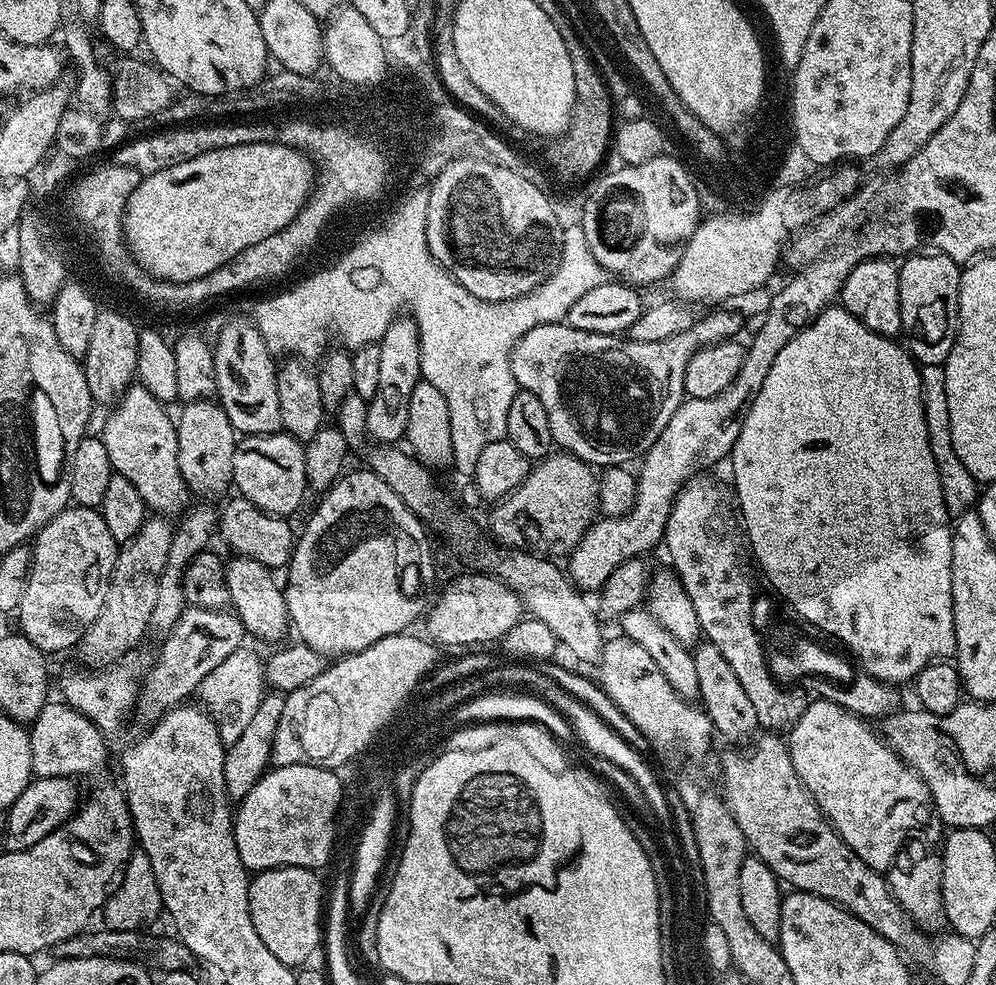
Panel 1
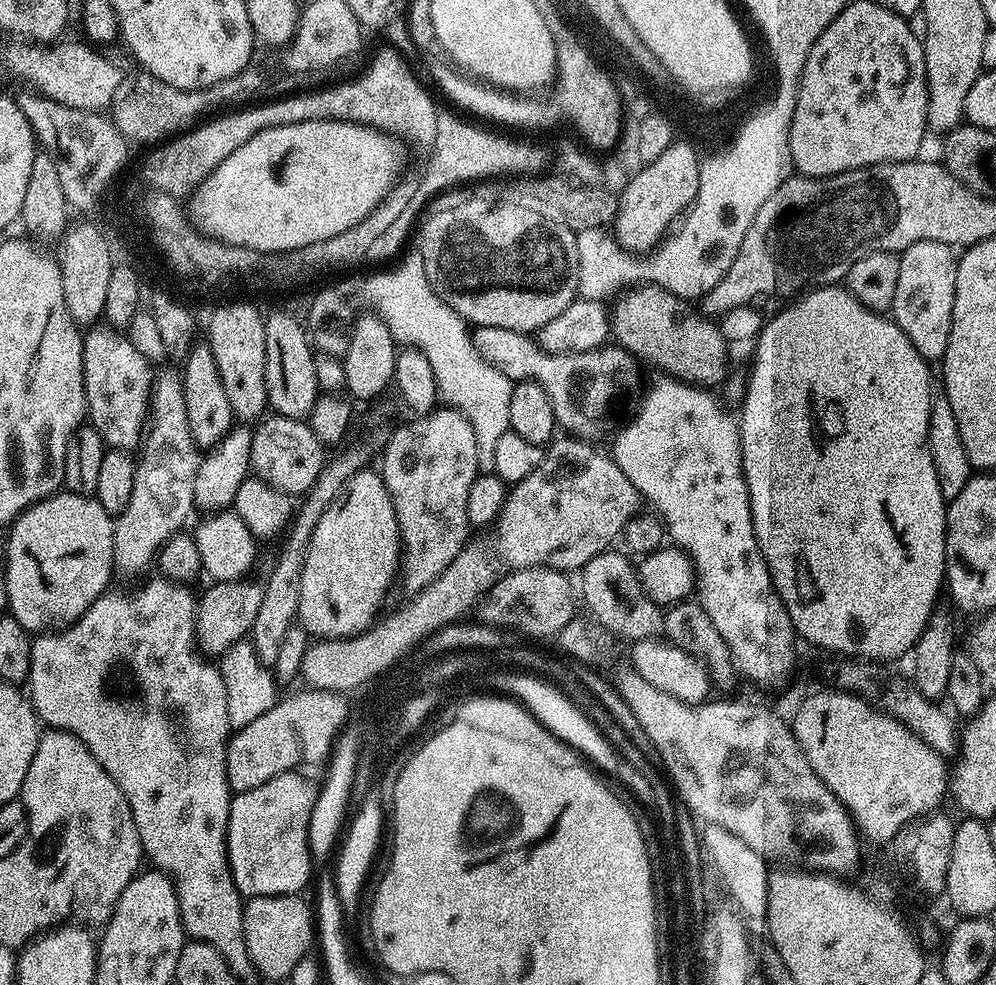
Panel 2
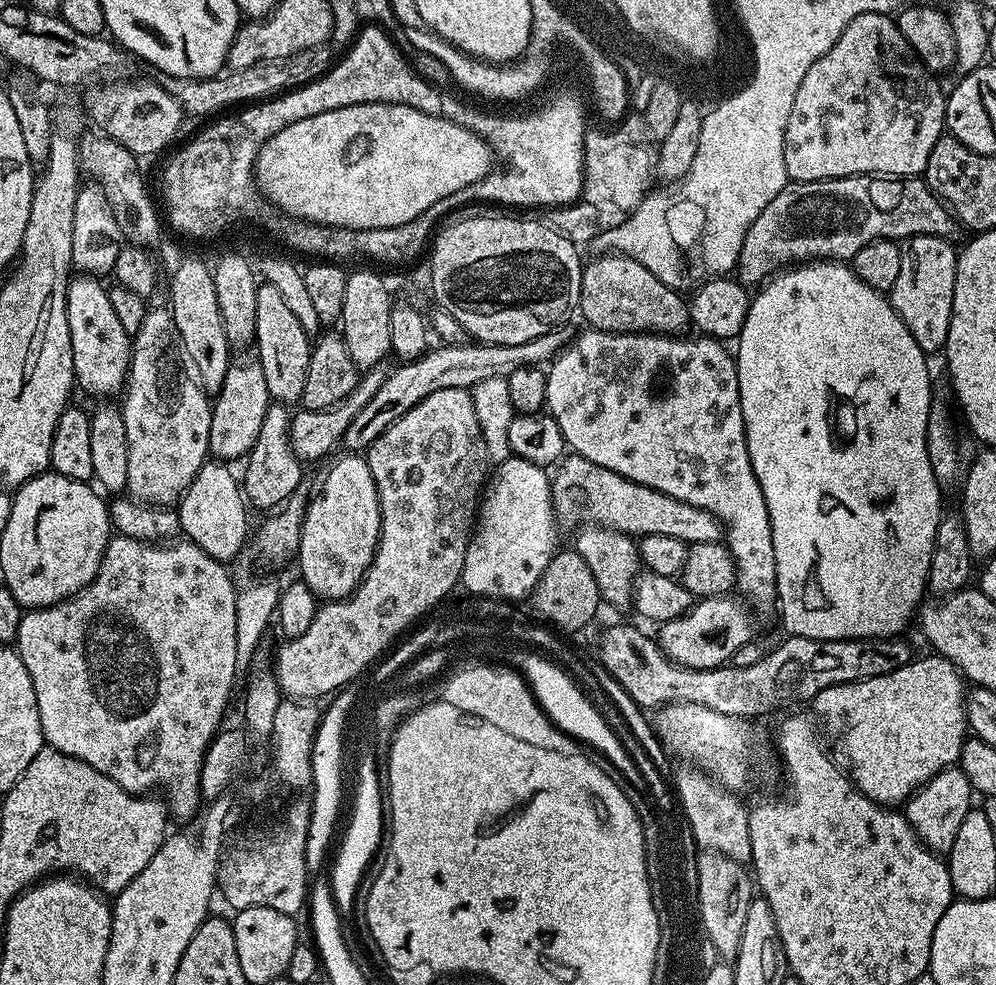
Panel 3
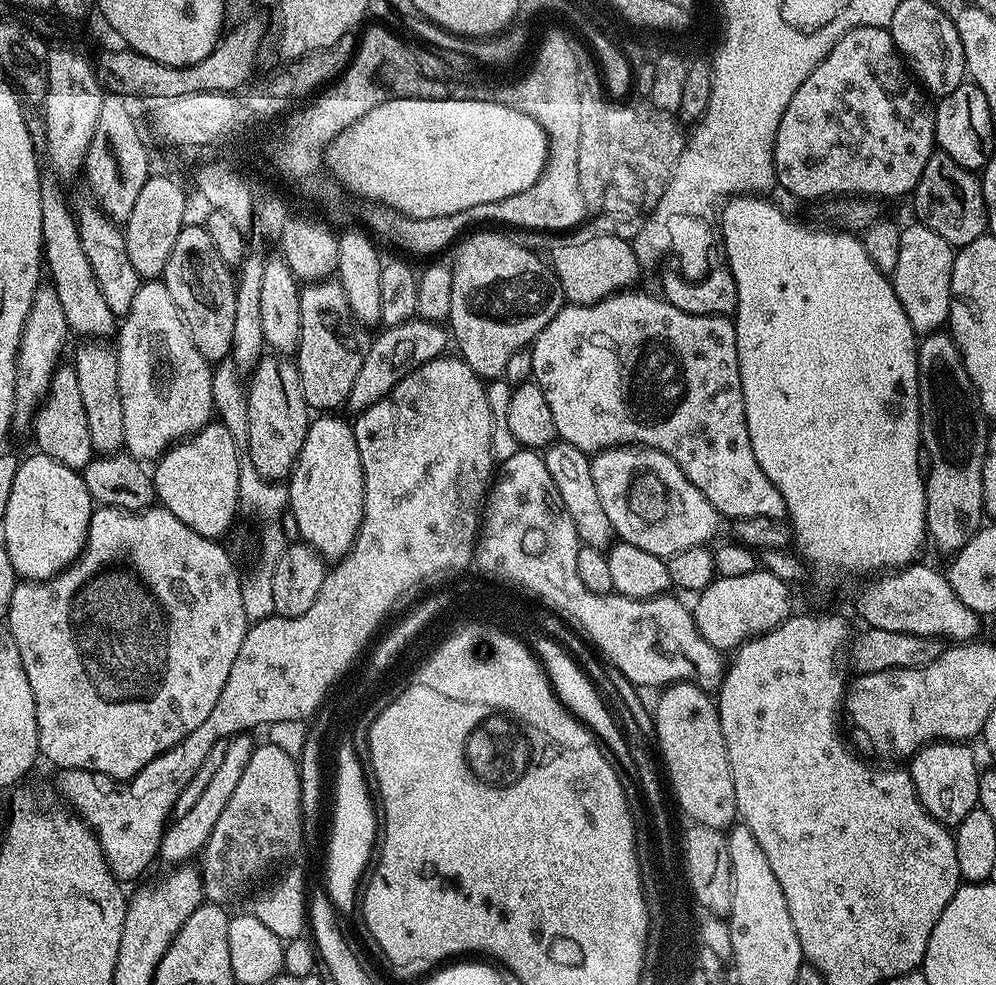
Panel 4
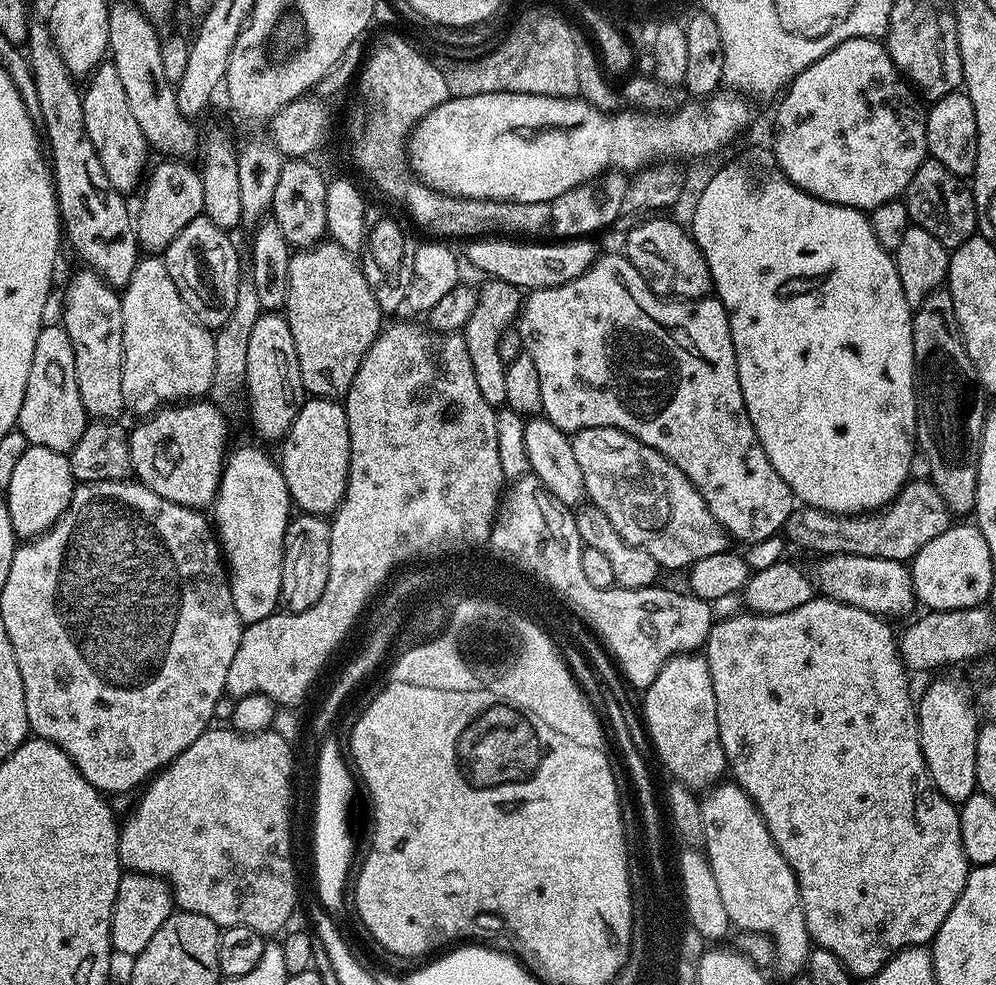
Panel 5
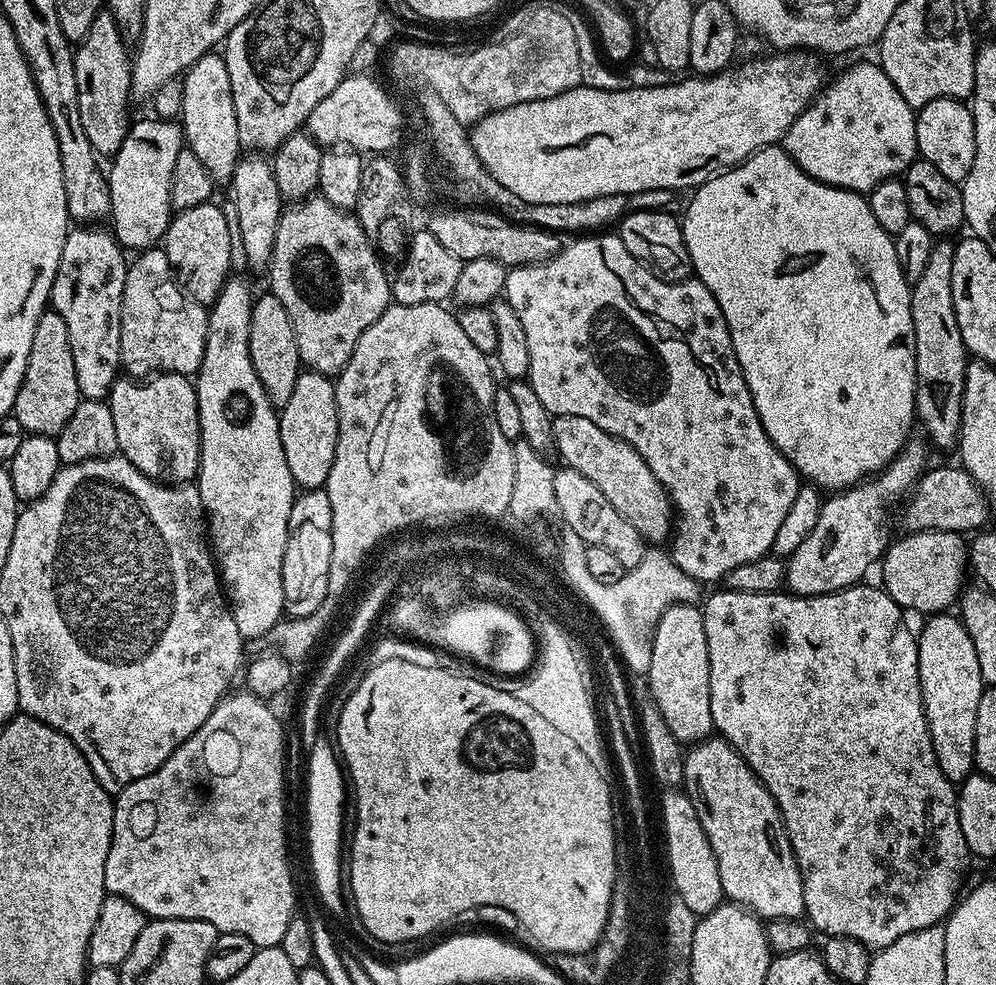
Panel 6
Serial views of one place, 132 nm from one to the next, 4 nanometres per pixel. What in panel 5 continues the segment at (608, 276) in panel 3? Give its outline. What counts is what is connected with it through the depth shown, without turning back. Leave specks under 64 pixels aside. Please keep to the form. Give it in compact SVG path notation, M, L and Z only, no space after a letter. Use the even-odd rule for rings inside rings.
M472 238L467 241L468 249L462 252L462 256L467 263L469 260L478 271L485 272L485 277L501 280L518 289L553 288L578 278L586 269L592 267L598 255L594 241L595 239L592 238L560 238L555 242L548 242L552 244L528 244L532 242L517 242L512 238Z

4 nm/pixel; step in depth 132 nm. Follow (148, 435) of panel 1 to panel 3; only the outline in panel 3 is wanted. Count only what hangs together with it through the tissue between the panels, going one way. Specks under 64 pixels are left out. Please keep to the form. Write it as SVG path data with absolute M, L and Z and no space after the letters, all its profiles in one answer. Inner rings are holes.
M76 274L68 281L66 318L70 322L70 350L74 354L76 384L96 398L112 398L123 389L132 361L132 337L122 330L114 306L110 306L108 288L97 277Z

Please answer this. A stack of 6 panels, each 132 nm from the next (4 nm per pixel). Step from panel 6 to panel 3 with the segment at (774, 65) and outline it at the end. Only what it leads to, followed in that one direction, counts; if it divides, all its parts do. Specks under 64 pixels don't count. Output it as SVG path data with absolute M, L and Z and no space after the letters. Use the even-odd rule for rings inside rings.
M360 104L346 106L344 109L326 110L325 113L314 114L314 118L302 118L278 130L278 134L268 137L267 141L260 145L256 154L254 180L268 203L279 208L285 216L314 224L325 224L328 227L370 230L371 227L393 226L400 225L401 222L409 222L410 218L428 209L431 202L443 196L445 192L450 192L453 188L465 188L474 182L483 180L489 172L493 171L493 168L494 153L488 147L488 143L477 132L471 132L466 126L455 124L443 114L424 113L421 109L411 108L404 104Z

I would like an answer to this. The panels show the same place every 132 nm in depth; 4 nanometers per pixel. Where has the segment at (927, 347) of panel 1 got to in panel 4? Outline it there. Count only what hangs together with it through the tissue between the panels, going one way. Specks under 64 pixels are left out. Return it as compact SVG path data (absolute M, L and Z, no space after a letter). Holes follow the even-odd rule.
M911 222L901 227L902 242L898 253L898 266L890 273L892 289L902 302L902 310L906 310L906 318L910 318L910 326L923 338L932 332L941 331L948 323L950 314L950 278L954 270L954 258L957 253L952 244L942 238L942 234L934 234L924 224Z

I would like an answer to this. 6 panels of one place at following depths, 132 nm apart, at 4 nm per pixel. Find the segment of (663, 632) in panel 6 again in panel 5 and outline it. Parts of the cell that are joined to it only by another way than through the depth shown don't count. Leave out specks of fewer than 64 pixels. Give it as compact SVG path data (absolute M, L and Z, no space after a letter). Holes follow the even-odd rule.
M681 654L670 658L666 666L654 678L649 688L643 689L644 708L642 704L642 719L648 733L651 747L656 748L662 763L668 767L668 772L679 783L693 790L707 790L725 775L728 759L722 746L722 738L718 734L718 702L714 698L714 682L710 678L708 661L700 654Z

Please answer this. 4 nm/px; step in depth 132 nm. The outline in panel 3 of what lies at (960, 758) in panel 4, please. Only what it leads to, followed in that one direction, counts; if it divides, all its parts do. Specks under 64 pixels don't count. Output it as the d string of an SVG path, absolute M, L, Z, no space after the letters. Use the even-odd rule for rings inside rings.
M958 766L944 768L934 778L926 781L914 795L909 796L902 805L904 817L916 831L916 837L926 845L931 852L947 854L954 846L954 838L962 827L966 814L973 811L974 793L970 786L970 778Z

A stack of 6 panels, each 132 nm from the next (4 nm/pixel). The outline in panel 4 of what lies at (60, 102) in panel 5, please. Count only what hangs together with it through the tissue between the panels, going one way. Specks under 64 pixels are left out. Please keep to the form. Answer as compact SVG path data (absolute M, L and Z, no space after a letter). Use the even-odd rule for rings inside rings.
M77 203L74 208L78 238L82 238L82 251L85 252L90 267L94 270L94 278L98 282L98 290L102 290L102 299L105 300L106 306L110 306L116 317L123 318L128 315L130 305L138 295L142 281L138 270L134 270L130 257L126 254L123 227L108 217L99 204L87 203L80 205Z

